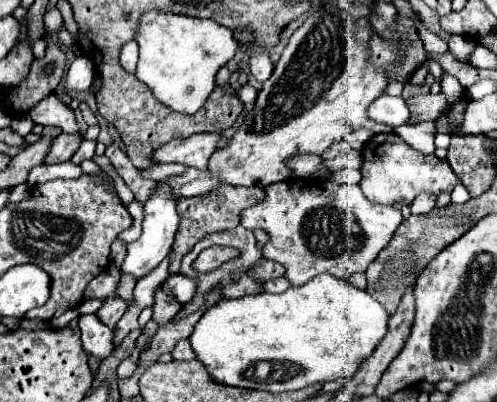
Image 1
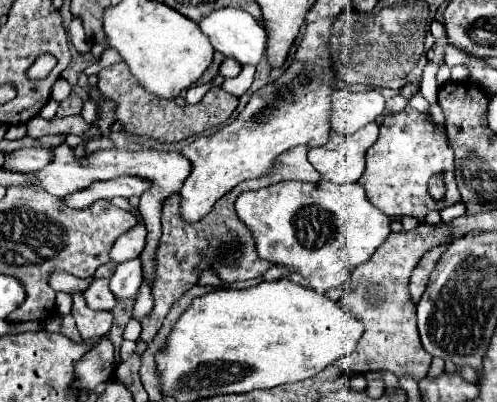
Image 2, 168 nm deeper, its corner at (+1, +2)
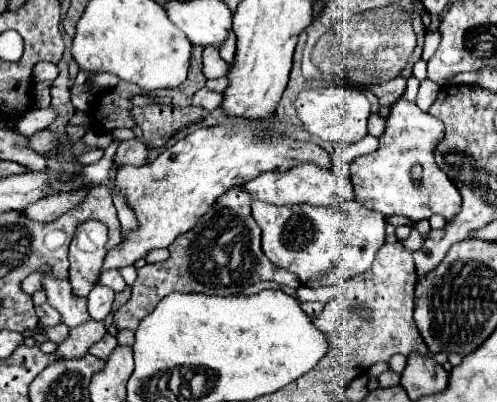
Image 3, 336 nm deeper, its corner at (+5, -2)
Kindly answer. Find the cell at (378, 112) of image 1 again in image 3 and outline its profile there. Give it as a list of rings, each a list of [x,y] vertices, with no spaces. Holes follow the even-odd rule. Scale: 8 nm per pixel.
[[[331,84],[325,88],[303,88],[293,100],[295,114],[301,120],[303,128],[329,142],[357,142],[367,136],[367,118],[369,118],[369,100],[361,88],[347,84]]]

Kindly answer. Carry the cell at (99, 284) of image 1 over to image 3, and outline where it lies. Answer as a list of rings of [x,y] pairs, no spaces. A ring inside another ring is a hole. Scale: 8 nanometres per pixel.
[[[29,274],[23,282],[21,282],[21,290],[25,290],[27,294],[33,294],[37,290],[41,290],[41,274]]]

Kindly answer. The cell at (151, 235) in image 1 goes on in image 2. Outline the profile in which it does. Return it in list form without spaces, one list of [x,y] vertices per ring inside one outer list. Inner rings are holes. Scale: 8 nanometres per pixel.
[[[133,258],[117,264],[109,288],[119,300],[123,300],[123,298],[135,298],[139,294],[141,284],[143,284],[143,264],[141,258]]]

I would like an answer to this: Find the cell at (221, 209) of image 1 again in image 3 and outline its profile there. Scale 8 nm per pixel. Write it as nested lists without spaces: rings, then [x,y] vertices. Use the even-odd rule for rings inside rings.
[[[235,186],[225,192],[201,222],[189,234],[181,234],[173,246],[169,246],[169,260],[159,264],[145,264],[137,270],[131,300],[115,312],[117,328],[135,330],[139,322],[155,310],[159,300],[171,292],[201,292],[215,296],[233,296],[243,292],[249,284],[261,280],[275,280],[299,288],[299,278],[283,268],[273,266],[261,250],[261,230],[251,216],[251,196]]]

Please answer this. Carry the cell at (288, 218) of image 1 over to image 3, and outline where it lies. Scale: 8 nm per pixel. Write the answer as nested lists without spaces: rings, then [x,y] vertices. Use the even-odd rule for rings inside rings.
[[[251,202],[253,218],[263,232],[263,252],[279,268],[293,272],[305,286],[319,288],[341,284],[363,274],[385,242],[385,218],[357,202],[343,202],[335,208],[319,208],[309,204],[271,206]]]

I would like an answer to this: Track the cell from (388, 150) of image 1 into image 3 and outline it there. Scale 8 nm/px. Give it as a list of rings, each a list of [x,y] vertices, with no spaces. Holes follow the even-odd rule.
[[[399,98],[391,106],[387,126],[379,138],[379,148],[367,156],[359,156],[351,164],[353,188],[357,202],[365,208],[379,210],[385,216],[401,214],[411,222],[429,220],[433,214],[443,216],[447,222],[453,220],[461,210],[461,194],[457,194],[453,182],[435,164],[433,148],[443,136],[443,122],[433,118],[429,112],[417,108],[415,102]],[[419,164],[423,168],[421,186],[413,186],[409,172]]]

